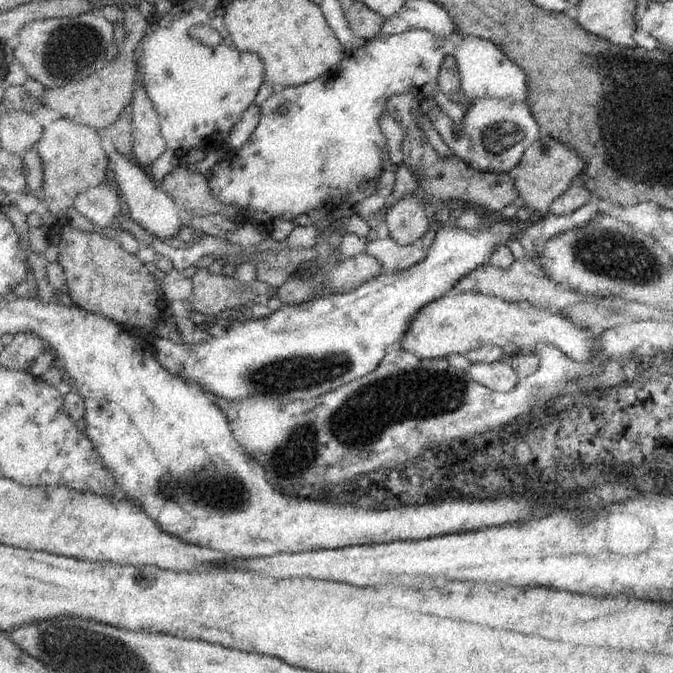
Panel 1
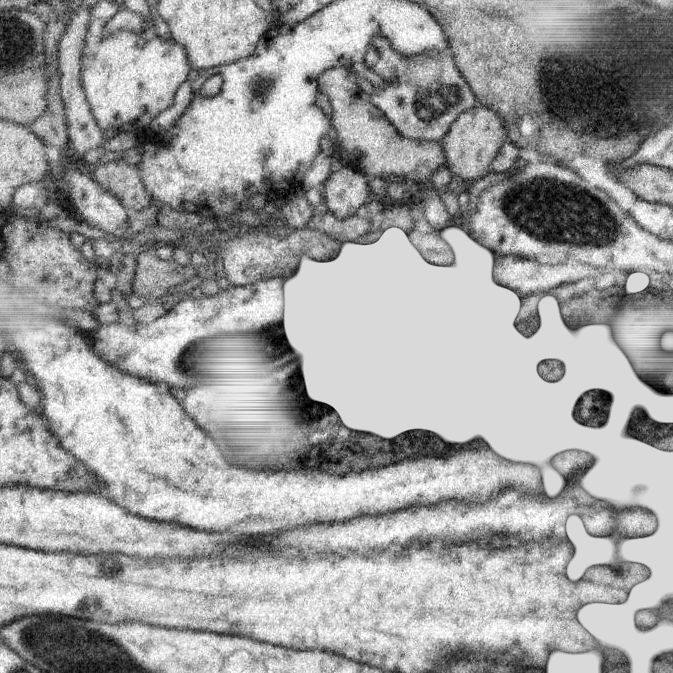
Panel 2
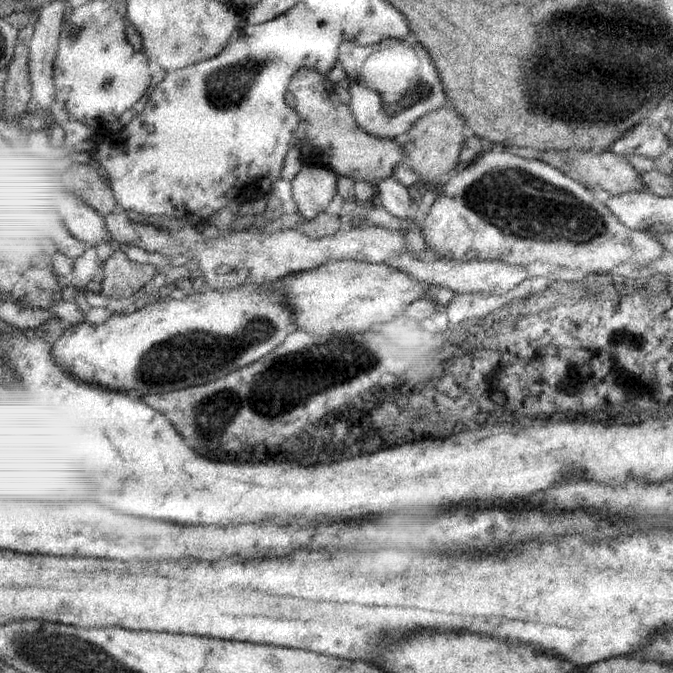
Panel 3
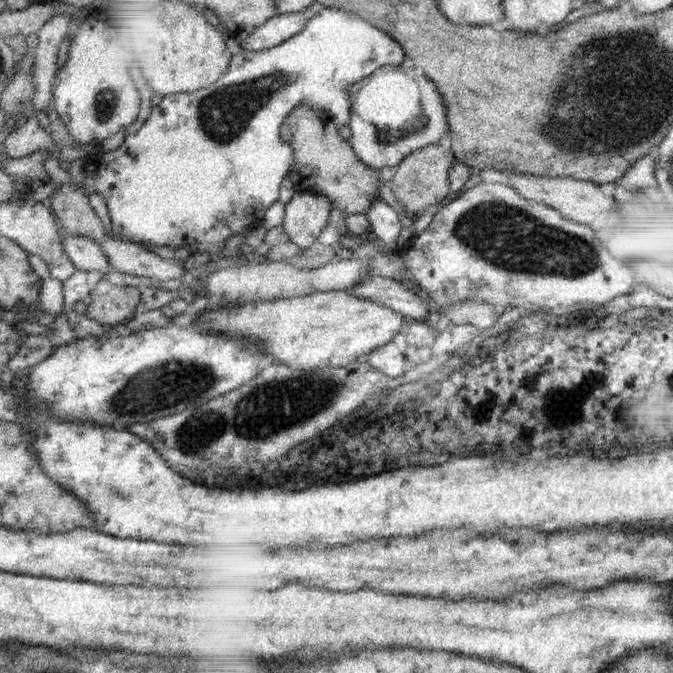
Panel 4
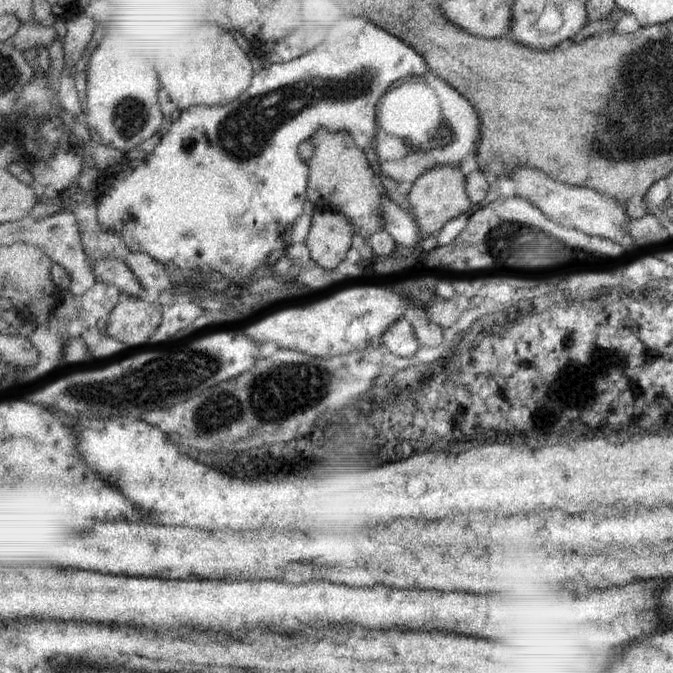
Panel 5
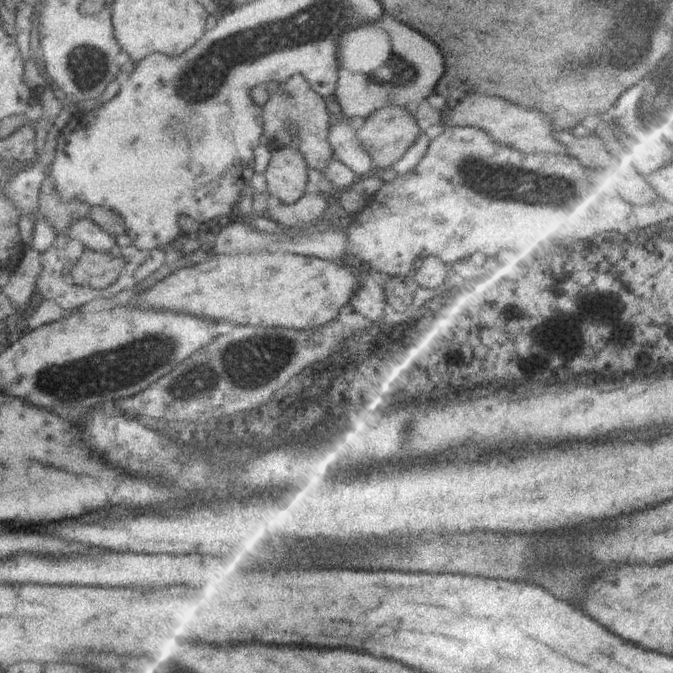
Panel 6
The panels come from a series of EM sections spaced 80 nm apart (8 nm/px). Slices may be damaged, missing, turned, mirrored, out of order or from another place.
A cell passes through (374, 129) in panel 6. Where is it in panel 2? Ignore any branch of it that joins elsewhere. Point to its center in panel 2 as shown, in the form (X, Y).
(477, 136)

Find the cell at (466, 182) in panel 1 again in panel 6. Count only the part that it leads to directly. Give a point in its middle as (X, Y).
(294, 103)

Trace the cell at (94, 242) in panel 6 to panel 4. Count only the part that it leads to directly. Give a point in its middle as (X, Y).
(87, 256)

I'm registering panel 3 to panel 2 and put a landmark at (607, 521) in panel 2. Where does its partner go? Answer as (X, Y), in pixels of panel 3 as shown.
(582, 514)

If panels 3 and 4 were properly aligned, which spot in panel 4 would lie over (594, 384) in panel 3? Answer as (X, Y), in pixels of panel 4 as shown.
(582, 420)

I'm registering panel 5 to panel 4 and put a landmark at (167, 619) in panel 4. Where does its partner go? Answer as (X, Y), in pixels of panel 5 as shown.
(191, 610)

